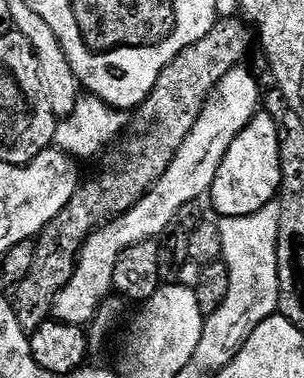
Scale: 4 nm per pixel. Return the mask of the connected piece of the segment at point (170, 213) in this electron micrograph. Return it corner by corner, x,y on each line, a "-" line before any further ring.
245,66
235,67
222,77
211,91
196,124
182,142
177,156
173,158
164,176
155,182
137,205
95,230
87,238
82,246
82,252
79,253
74,276
54,302
52,317
56,321
82,327
91,324
104,301
114,291
113,272
116,270
121,252
133,244
154,241
162,237
182,207
196,203
199,200
197,198
202,195
204,197
210,191
230,144
233,144
236,136
248,126
249,120
258,114
262,100
262,89
259,90
256,78
245,69

